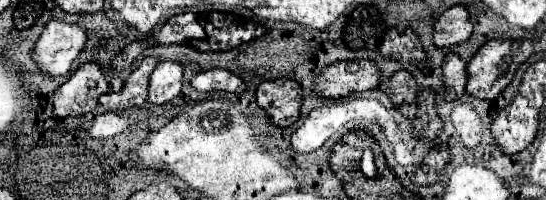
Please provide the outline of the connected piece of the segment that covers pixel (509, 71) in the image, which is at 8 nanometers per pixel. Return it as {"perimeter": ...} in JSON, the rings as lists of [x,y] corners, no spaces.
{"perimeter":[[[490,40],[486,42],[466,64],[466,92],[480,98],[480,100],[494,100],[514,78],[514,72],[520,64],[530,58],[530,48],[524,46],[522,40]]]}

